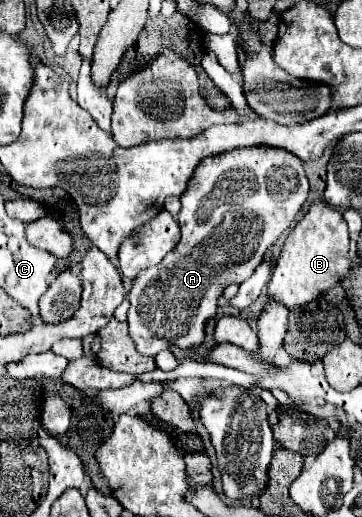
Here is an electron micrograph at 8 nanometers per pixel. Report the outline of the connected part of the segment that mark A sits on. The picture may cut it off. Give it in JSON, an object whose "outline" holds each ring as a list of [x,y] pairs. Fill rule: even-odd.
{"outline":[[[245,146],[245,148],[235,148],[235,150],[229,150],[227,154],[217,154],[215,158],[205,158],[203,162],[199,162],[199,166],[195,168],[195,174],[189,178],[187,182],[187,190],[181,194],[181,212],[177,216],[179,220],[179,226],[181,226],[181,240],[179,244],[175,246],[175,250],[171,250],[171,254],[167,254],[163,258],[163,262],[159,266],[153,266],[153,268],[147,268],[143,270],[135,282],[133,282],[133,288],[129,292],[129,302],[131,302],[131,308],[129,308],[129,334],[131,338],[135,340],[137,344],[137,350],[141,354],[147,354],[147,356],[155,356],[159,354],[161,350],[169,350],[173,346],[179,346],[183,350],[187,348],[193,348],[197,344],[203,342],[205,334],[203,334],[203,326],[205,322],[215,316],[217,312],[217,300],[219,296],[223,294],[223,290],[229,286],[229,284],[241,284],[245,282],[253,272],[255,268],[261,264],[265,252],[277,242],[277,238],[281,236],[281,232],[285,228],[289,228],[289,224],[293,222],[295,214],[301,210],[301,206],[305,204],[307,200],[307,192],[309,192],[309,182],[305,178],[305,172],[303,172],[303,160],[295,158],[293,154],[287,154],[287,150],[271,150],[271,146]]]}

